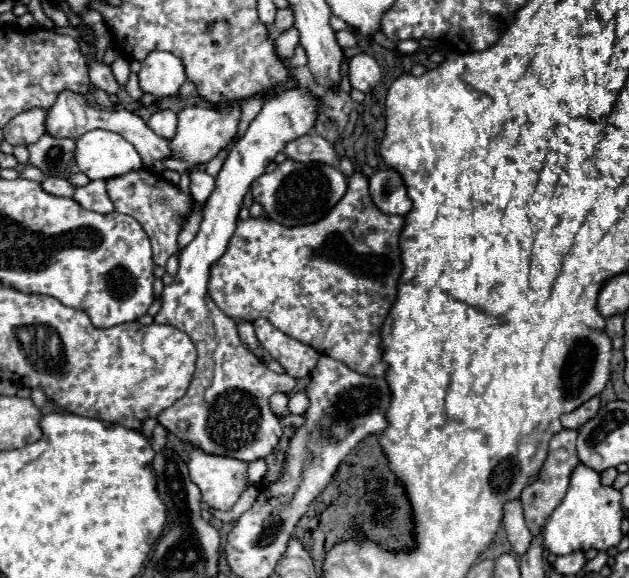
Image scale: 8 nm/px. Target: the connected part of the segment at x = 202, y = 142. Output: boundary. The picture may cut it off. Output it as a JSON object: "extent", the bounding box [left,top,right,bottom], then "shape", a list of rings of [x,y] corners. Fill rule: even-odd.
{"extent":[162,107,240,175],"shape":[[[186,107],[186,109],[182,109],[178,113],[178,139],[176,139],[176,143],[168,143],[170,157],[162,159],[164,169],[178,171],[182,175],[200,163],[208,163],[212,157],[216,157],[216,153],[220,149],[230,145],[230,141],[236,135],[236,129],[238,129],[238,119],[240,119],[238,107],[230,107],[230,113],[216,111],[212,107]]]}

